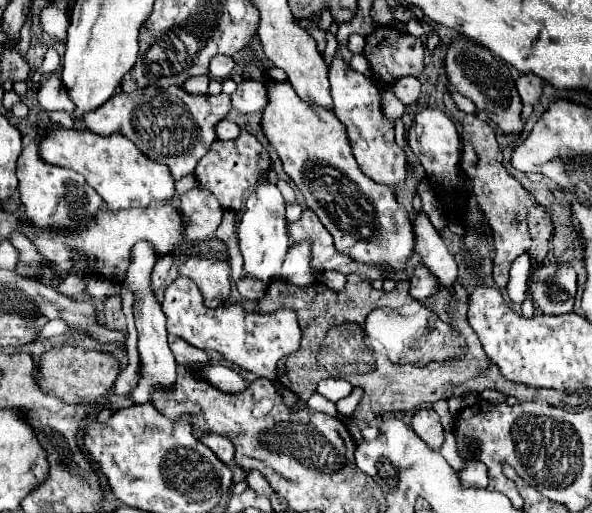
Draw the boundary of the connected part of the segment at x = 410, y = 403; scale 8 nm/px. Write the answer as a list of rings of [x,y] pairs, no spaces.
[[[347,275],[347,283],[341,291],[333,291],[323,283],[313,283],[307,289],[295,289],[283,281],[275,281],[267,289],[269,291],[265,297],[257,301],[261,313],[273,313],[273,309],[291,307],[299,317],[299,325],[303,325],[301,317],[305,319],[301,349],[293,357],[283,359],[283,369],[277,377],[303,403],[307,403],[307,399],[315,393],[321,379],[343,377],[353,387],[359,387],[363,391],[363,399],[351,415],[351,419],[363,423],[371,423],[383,413],[413,413],[421,405],[431,405],[439,399],[481,393],[485,389],[497,389],[503,395],[517,397],[517,401],[547,401],[553,407],[563,407],[559,391],[555,389],[539,389],[505,379],[499,367],[487,361],[483,349],[479,347],[479,341],[475,341],[475,351],[471,351],[471,355],[447,363],[431,363],[425,367],[391,363],[385,355],[373,353],[373,349],[365,345],[363,339],[365,317],[373,311],[373,287],[359,275]]]

